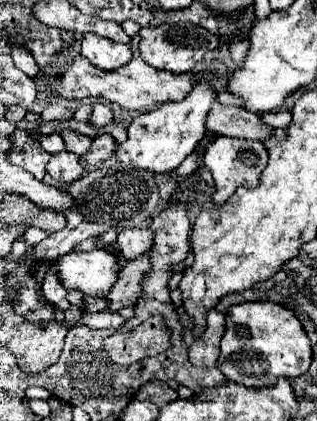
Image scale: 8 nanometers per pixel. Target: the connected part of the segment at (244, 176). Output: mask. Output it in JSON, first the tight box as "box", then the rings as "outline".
{"box":[204,137,268,207],"outline":[[[216,137],[210,147],[206,147],[204,153],[204,165],[210,169],[214,181],[216,181],[216,193],[212,195],[212,203],[216,207],[224,205],[224,201],[230,199],[230,195],[238,187],[254,187],[258,183],[258,177],[262,169],[268,163],[268,151],[262,141],[248,141],[248,139],[236,139],[236,137]]]}

